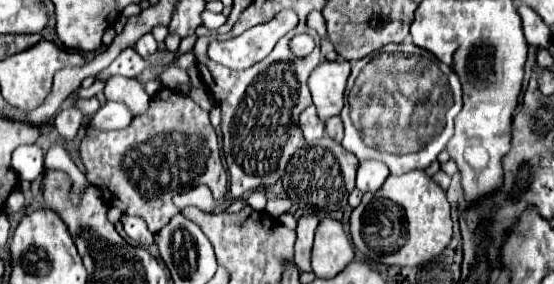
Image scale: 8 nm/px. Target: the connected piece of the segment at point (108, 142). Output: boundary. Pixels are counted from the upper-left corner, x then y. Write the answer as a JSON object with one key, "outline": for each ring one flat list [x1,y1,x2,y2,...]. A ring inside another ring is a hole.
{"outline":[[163,88,151,98,151,106,143,116,137,116,129,128,109,130,109,132,91,132,81,142,81,162,85,166,87,180,103,190,107,206,117,206,123,214,139,216,147,222,151,232,163,228,171,216,179,212,173,204,173,194,205,184,211,188,213,196,221,200,227,194,227,172,221,164,221,152,217,134,209,122,209,114,201,110,189,96,183,98,171,88]]}

